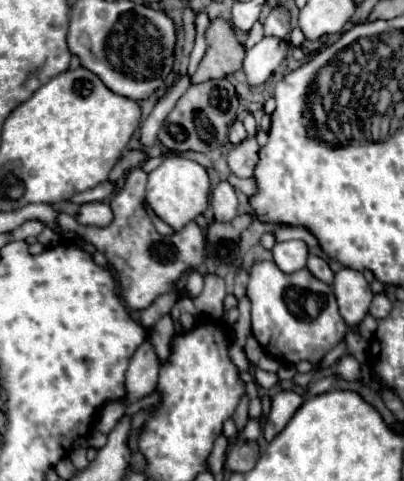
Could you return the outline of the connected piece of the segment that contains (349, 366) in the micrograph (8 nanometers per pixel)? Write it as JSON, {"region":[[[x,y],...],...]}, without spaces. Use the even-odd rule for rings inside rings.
{"region":[[[344,355],[340,361],[338,361],[338,365],[336,365],[336,373],[342,377],[342,379],[346,379],[346,381],[354,381],[354,379],[358,379],[360,377],[360,363],[358,363],[358,359],[354,357],[354,355]]]}

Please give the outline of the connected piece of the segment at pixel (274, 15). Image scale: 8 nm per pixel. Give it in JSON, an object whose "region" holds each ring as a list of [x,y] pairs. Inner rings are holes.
{"region":[[[278,5],[270,11],[270,15],[264,21],[264,33],[274,37],[288,37],[292,31],[290,27],[290,13],[286,7]]]}

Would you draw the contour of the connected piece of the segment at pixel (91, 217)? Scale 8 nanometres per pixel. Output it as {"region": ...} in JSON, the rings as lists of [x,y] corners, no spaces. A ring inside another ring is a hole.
{"region":[[[102,201],[84,203],[84,205],[80,205],[80,209],[76,213],[76,221],[80,225],[106,227],[112,221],[112,209],[110,209],[108,203],[102,203]]]}

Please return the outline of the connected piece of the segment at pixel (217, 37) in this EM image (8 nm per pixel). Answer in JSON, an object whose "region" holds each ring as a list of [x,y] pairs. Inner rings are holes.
{"region":[[[212,21],[206,31],[206,55],[198,65],[192,81],[210,81],[232,75],[242,69],[246,47],[238,41],[228,21]]]}

